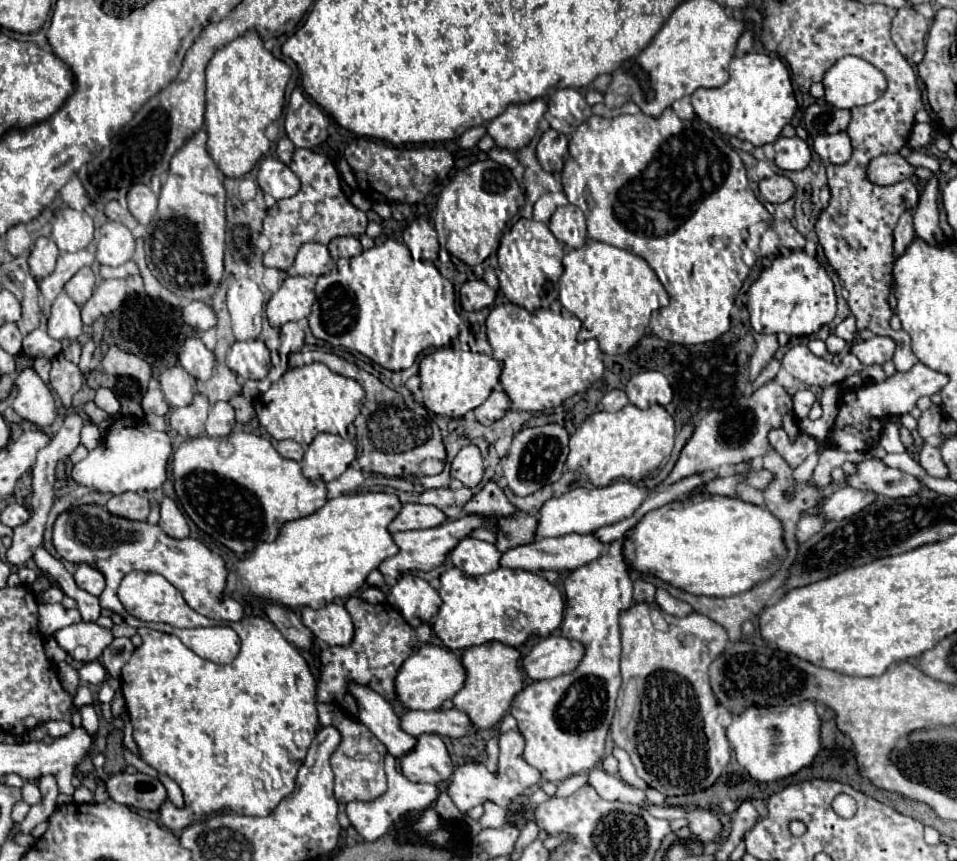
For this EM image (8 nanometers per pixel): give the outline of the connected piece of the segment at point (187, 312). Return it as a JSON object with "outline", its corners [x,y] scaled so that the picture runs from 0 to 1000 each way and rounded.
{"outline":[[[202,350],[191,359],[191,373],[206,384],[216,384],[227,377],[227,366],[216,352]]]}

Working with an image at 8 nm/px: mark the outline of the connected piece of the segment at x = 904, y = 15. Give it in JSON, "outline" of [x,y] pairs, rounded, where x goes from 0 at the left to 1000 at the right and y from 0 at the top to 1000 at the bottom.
{"outline":[[[952,8],[937,10],[937,17],[931,29],[931,45],[948,69],[952,69],[956,59],[967,57],[969,38],[971,38],[971,24],[964,17],[960,17]]]}

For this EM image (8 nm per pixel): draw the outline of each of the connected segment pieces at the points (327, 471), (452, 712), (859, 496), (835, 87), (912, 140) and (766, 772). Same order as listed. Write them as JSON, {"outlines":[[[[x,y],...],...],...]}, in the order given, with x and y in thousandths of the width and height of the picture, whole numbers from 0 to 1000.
{"outlines":[[[[333,503],[317,528],[317,552],[325,559],[335,556],[344,561],[365,542],[365,538],[371,533],[371,526],[373,521],[367,512],[361,512],[354,505]]],[[[480,823],[427,826],[419,833],[419,844],[432,856],[438,856],[440,851],[457,851],[471,858],[482,858],[496,847],[492,835]]],[[[879,566],[873,575],[868,575],[856,587],[856,596],[862,598],[864,605],[870,605],[870,603],[879,605],[904,591],[914,580],[916,575],[912,575],[912,570],[896,570],[891,566]]],[[[881,66],[862,82],[862,117],[875,127],[912,120],[927,103],[925,87],[898,66]]],[[[958,143],[958,145],[954,148],[952,159],[950,159],[950,171],[958,175],[958,173],[967,171],[971,164],[973,164],[973,145],[969,145],[969,143]]],[[[837,814],[833,819],[824,821],[791,821],[785,819],[776,828],[766,830],[764,842],[760,844],[760,858],[768,872],[768,879],[774,891],[781,893],[781,898],[789,907],[812,907],[822,900],[833,898],[839,891],[845,891],[852,877],[858,872],[858,835],[852,826],[852,814]]]]}

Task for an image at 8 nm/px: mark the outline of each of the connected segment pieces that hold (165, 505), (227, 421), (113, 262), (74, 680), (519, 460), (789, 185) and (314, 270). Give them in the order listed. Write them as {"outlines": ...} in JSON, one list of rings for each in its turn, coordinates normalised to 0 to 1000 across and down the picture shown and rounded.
{"outlines":[[[[172,577],[168,584],[168,605],[166,610],[170,617],[183,626],[193,626],[197,624],[197,610],[193,605],[193,598],[185,589],[185,584],[179,577]]],[[[227,466],[225,470],[220,470],[214,496],[218,508],[237,508],[246,496],[243,473],[237,466]]],[[[112,257],[101,271],[101,303],[106,308],[122,310],[139,298],[141,278],[137,268],[124,257]]],[[[66,768],[60,770],[60,779],[62,779],[62,789],[64,789],[64,796],[68,803],[72,805],[78,805],[80,803],[80,796],[83,797],[83,784],[73,771]]],[[[582,491],[544,498],[536,508],[536,515],[534,515],[530,528],[524,533],[524,542],[526,542],[532,568],[538,575],[549,577],[549,575],[559,573],[567,563],[580,561],[588,549],[588,540],[590,540],[590,533],[592,533],[592,526],[595,526],[592,512],[595,512],[592,501]]],[[[808,203],[804,208],[793,210],[793,224],[799,233],[804,233],[808,238],[810,236],[820,236],[831,224],[831,215],[820,203]]],[[[319,282],[308,301],[308,317],[310,319],[340,319],[348,310],[348,301],[340,285],[335,282]]]]}

